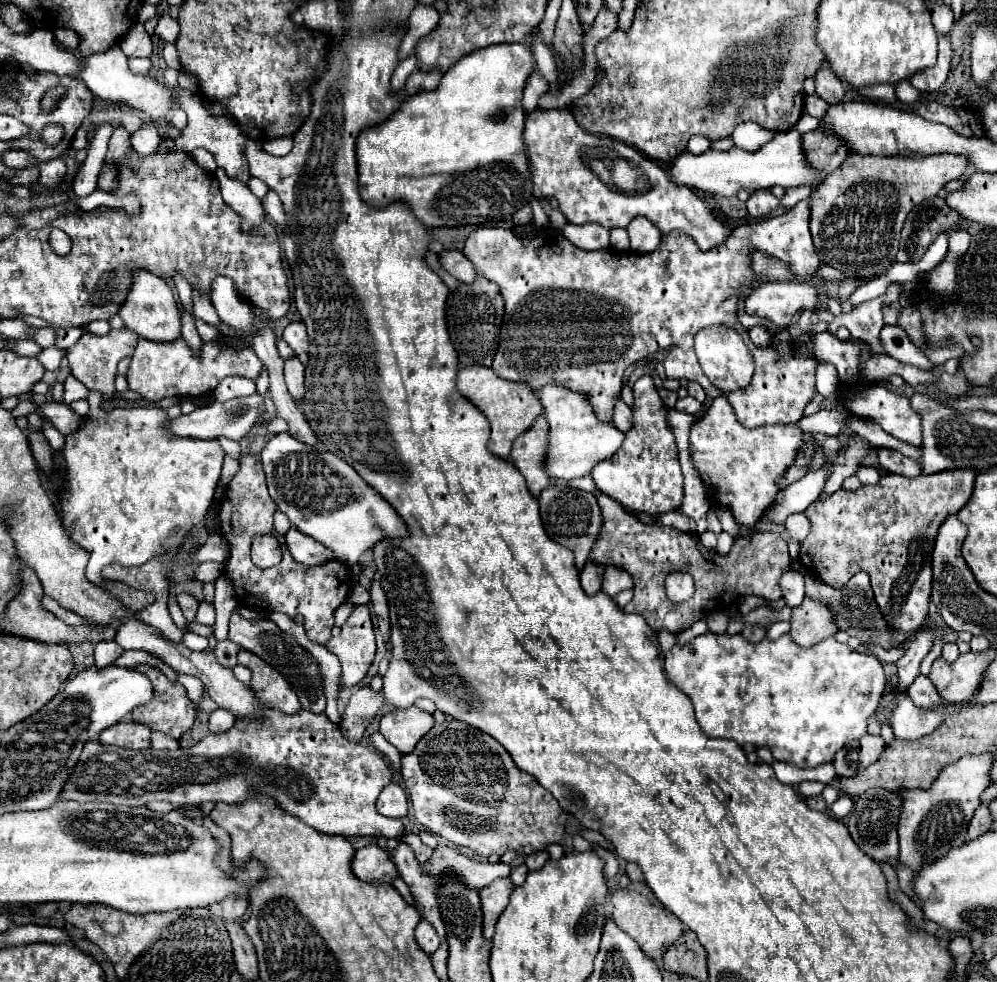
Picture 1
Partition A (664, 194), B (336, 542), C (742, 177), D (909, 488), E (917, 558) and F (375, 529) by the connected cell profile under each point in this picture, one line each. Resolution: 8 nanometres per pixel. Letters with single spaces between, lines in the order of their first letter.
A
B F
C
D E

